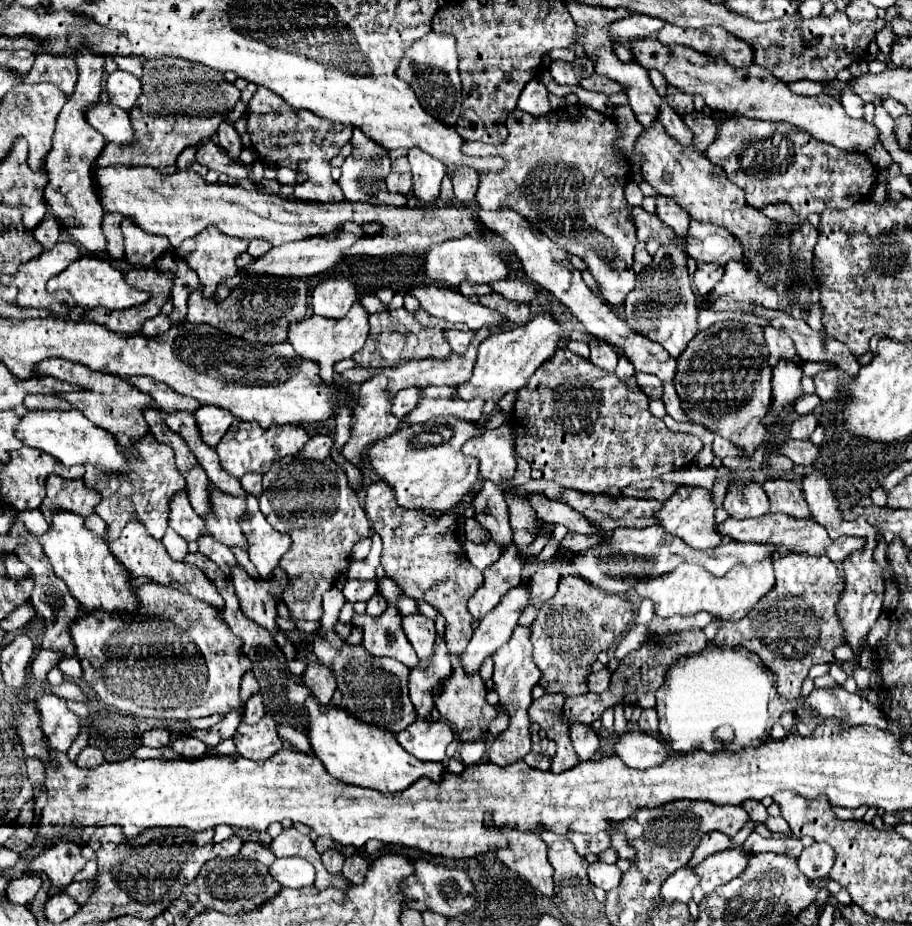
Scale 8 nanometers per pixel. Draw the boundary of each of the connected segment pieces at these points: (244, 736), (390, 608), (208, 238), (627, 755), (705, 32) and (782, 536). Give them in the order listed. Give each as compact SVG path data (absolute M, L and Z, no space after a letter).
M264 716L258 724L240 724L234 734L234 744L240 754L252 760L264 762L274 752L282 748L282 738L276 732L274 720L270 716Z
M388 602L386 610L380 616L354 614L352 626L362 628L364 632L362 644L374 656L390 656L410 668L418 664L418 656L402 632L402 614L392 602Z
M206 228L204 232L200 232L200 236L192 238L192 240L186 240L180 248L176 248L172 254L174 258L178 260L184 260L196 274L198 274L198 280L202 284L202 292L204 296L212 298L214 292L216 292L216 286L220 280L224 278L230 278L236 274L238 266L236 266L236 256L248 248L248 242L246 240L240 240L240 238L232 238L232 236L226 236L222 234L220 230L216 228Z
M630 732L614 740L614 752L632 768L652 768L656 764L664 764L672 756L666 744L644 732Z
M664 24L664 28L658 32L658 40L666 46L682 44L698 52L704 52L706 56L724 58L734 68L748 68L748 64L754 64L752 46L732 36L720 26L708 26L702 30L694 30L694 28L684 30L680 26Z
M764 514L760 518L750 518L750 520L736 520L736 518L726 518L722 524L716 524L716 532L724 538L736 540L736 542L756 542L756 544L774 544L774 546L784 546L788 552L800 552L800 554L810 554L810 556L828 556L832 562L844 562L850 552L858 550L864 546L862 538L850 538L842 536L838 540L832 540L826 532L824 526L820 526L814 520L794 520L784 514Z

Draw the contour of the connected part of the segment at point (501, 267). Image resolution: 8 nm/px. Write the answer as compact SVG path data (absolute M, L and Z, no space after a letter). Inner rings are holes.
M460 238L460 240L448 240L440 246L432 246L426 250L422 258L422 270L424 274L434 282L444 282L450 288L458 288L462 282L476 282L476 284L492 284L496 280L502 280L508 276L508 264L488 248L486 240L472 240L472 238Z

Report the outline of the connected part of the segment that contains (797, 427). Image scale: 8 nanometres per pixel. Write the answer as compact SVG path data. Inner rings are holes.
M804 414L804 416L800 416L800 418L796 418L796 420L792 422L790 436L792 436L794 440L808 440L816 426L818 426L816 416L814 416L814 414Z

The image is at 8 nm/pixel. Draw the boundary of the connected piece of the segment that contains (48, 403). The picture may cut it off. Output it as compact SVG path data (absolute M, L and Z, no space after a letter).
M30 394L24 398L26 410L68 410L72 408L64 398L50 394Z

